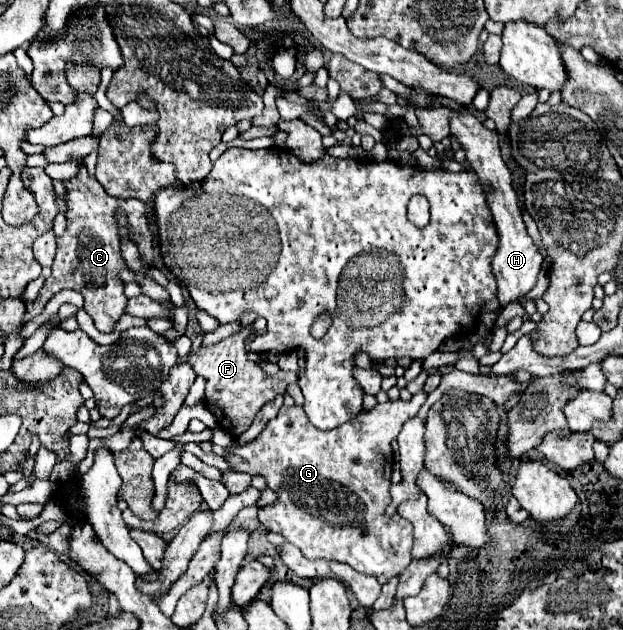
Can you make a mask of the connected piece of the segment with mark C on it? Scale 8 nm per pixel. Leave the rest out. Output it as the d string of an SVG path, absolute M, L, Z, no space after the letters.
M80 165L78 173L64 181L66 187L66 203L68 203L68 227L64 235L56 237L58 249L54 255L52 263L52 275L46 279L44 287L40 289L36 301L26 303L26 323L32 321L36 315L40 315L46 307L46 303L62 289L72 289L78 291L84 297L86 303L86 313L94 319L94 325L102 333L110 333L114 323L124 315L124 305L126 305L126 295L124 295L124 283L118 279L118 271L124 269L124 261L120 261L120 239L118 239L118 225L114 211L120 207L128 215L128 223L132 227L132 235L136 237L140 255L144 257L144 263L152 265L156 247L152 243L152 231L148 225L148 215L146 215L146 205L138 199L130 201L120 201L116 197L110 197L104 187L88 175L86 167Z

